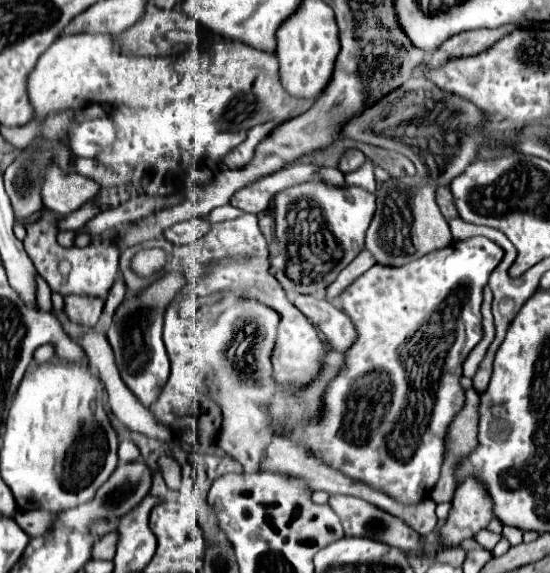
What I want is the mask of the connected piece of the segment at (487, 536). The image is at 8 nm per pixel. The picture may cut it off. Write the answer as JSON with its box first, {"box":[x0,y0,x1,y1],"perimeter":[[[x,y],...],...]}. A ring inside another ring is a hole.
{"box":[475,528,501,550],"perimeter":[[[487,528],[475,534],[475,540],[477,540],[481,546],[485,546],[487,550],[493,550],[493,546],[499,542],[499,538],[501,538],[501,536],[497,536],[495,532],[491,532],[491,530],[487,530]]]}

